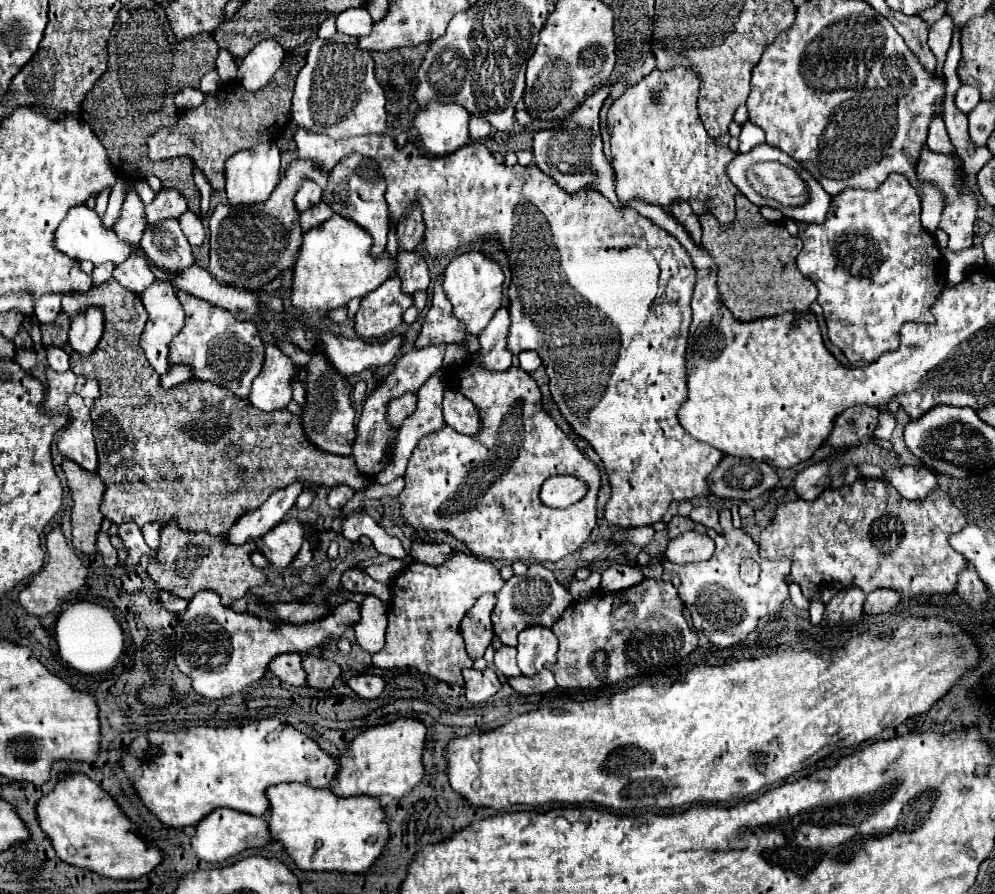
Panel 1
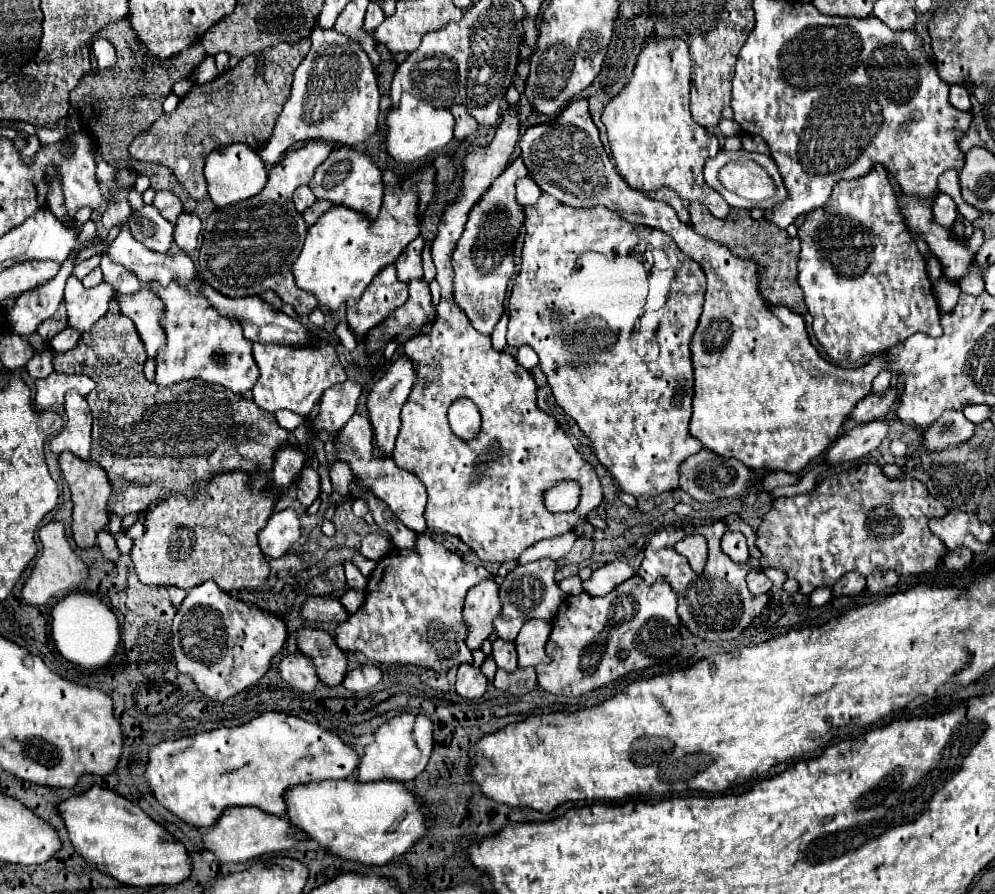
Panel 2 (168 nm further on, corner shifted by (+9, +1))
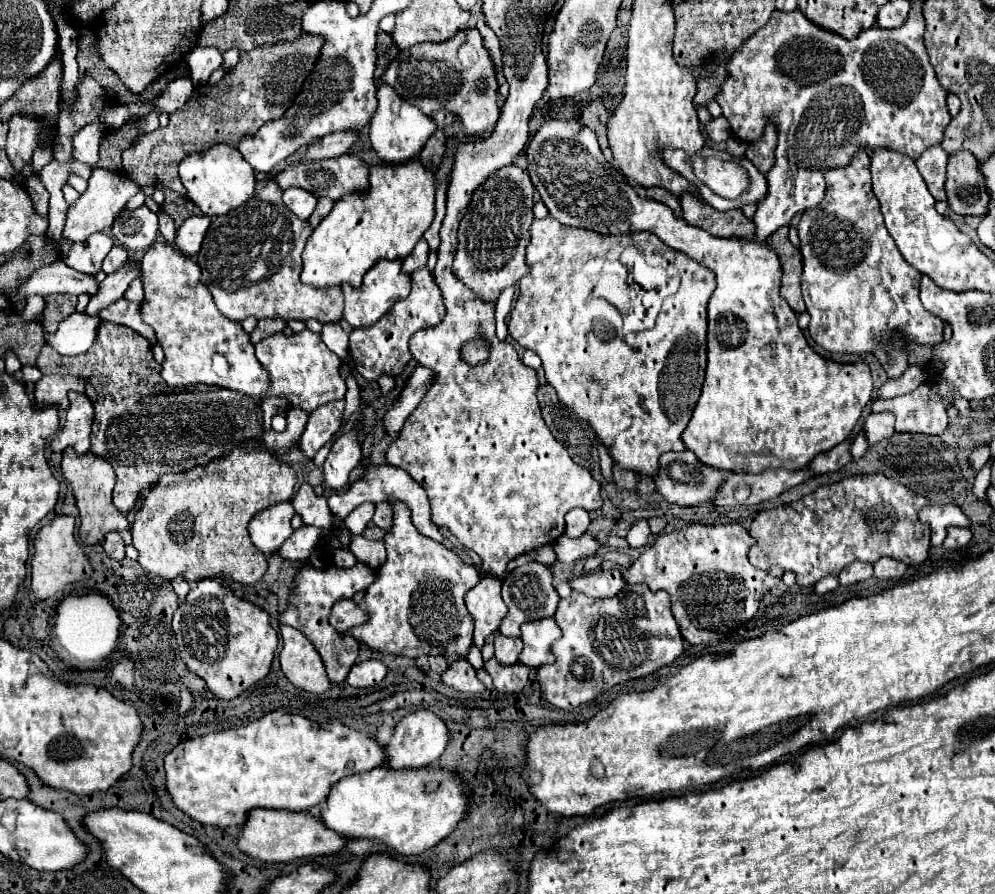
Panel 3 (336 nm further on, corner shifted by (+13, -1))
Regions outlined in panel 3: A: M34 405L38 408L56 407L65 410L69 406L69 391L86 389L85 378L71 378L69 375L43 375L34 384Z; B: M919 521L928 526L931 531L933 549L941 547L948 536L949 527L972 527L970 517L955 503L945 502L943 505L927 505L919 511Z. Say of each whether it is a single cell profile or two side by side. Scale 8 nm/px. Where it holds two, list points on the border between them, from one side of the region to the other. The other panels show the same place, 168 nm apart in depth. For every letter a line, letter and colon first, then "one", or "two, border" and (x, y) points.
A: one
B: one

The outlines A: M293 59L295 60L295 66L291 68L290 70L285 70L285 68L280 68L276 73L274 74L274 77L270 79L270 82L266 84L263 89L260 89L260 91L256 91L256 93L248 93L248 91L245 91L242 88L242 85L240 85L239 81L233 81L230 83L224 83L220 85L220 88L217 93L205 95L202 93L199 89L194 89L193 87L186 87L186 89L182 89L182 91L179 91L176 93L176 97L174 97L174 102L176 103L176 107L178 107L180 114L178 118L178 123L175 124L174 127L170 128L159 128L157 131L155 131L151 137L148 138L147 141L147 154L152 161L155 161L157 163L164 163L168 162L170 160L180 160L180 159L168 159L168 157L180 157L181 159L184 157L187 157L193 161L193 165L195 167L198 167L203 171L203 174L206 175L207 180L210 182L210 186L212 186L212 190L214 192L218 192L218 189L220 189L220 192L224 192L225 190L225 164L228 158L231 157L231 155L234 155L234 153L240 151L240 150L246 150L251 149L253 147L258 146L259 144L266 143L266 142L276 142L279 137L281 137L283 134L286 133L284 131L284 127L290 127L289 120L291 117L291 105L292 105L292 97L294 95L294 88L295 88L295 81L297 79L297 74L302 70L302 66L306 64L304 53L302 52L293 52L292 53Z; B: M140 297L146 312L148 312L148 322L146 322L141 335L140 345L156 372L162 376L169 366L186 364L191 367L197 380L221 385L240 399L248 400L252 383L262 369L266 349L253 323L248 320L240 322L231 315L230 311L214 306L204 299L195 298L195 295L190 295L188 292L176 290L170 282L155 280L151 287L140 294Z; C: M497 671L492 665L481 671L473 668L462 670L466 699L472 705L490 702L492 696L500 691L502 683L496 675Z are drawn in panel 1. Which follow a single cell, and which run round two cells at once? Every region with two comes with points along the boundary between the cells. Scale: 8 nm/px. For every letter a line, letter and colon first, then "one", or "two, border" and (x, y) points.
A: two, border (205, 95), (202, 102), (197, 106), (180, 111)
B: two, border (176, 290), (177, 299), (184, 312), (184, 322), (168, 343), (166, 360), (169, 365)
C: one

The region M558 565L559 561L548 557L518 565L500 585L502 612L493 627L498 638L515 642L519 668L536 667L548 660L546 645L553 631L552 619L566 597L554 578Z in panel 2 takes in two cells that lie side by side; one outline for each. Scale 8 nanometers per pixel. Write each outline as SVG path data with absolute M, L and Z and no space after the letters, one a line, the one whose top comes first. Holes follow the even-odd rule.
M546 557L518 565L513 571L507 573L499 592L502 612L493 621L494 631L499 636L498 638L514 641L525 622L531 619L552 621L566 597L554 578L558 565L559 561Z
M531 619L525 622L514 640L519 668L536 667L547 662L546 645L552 631L552 621Z

